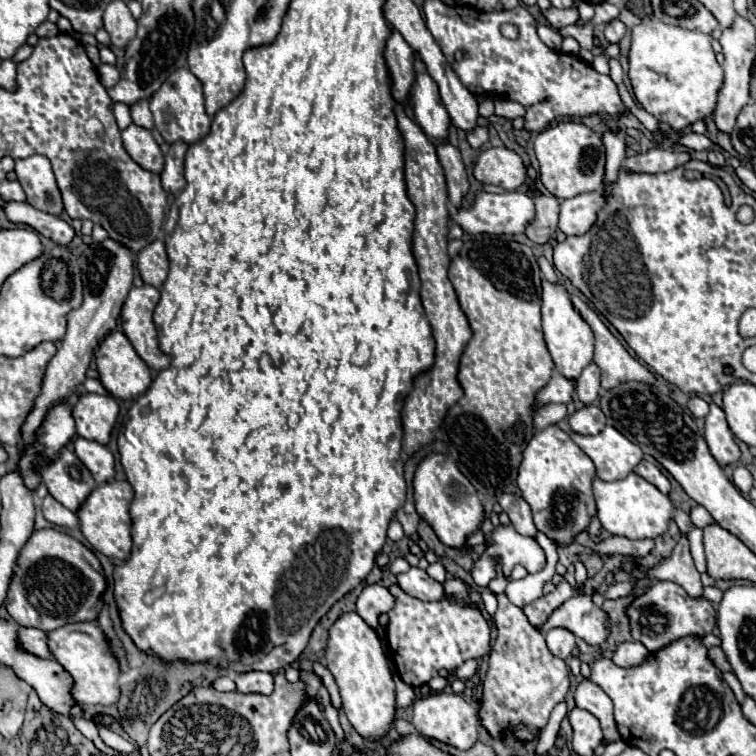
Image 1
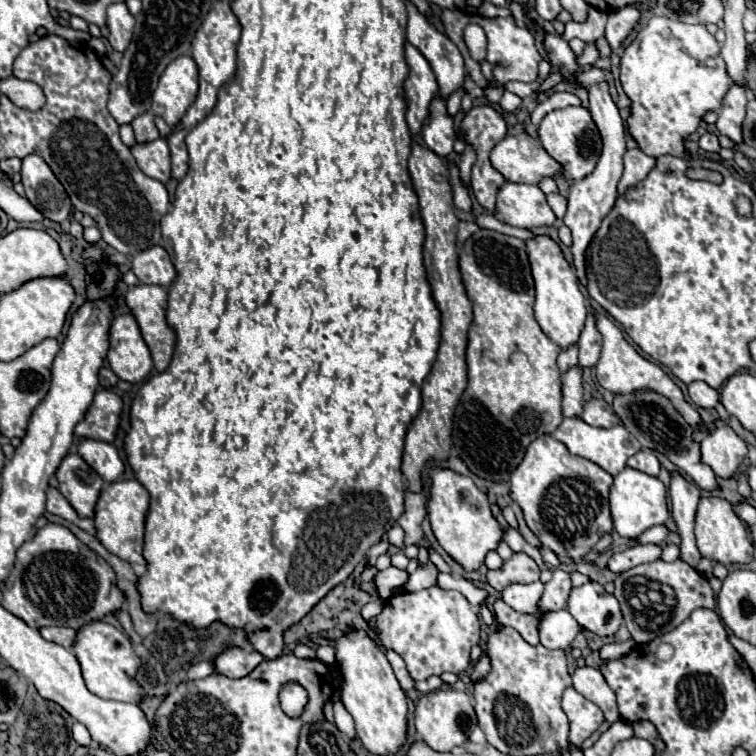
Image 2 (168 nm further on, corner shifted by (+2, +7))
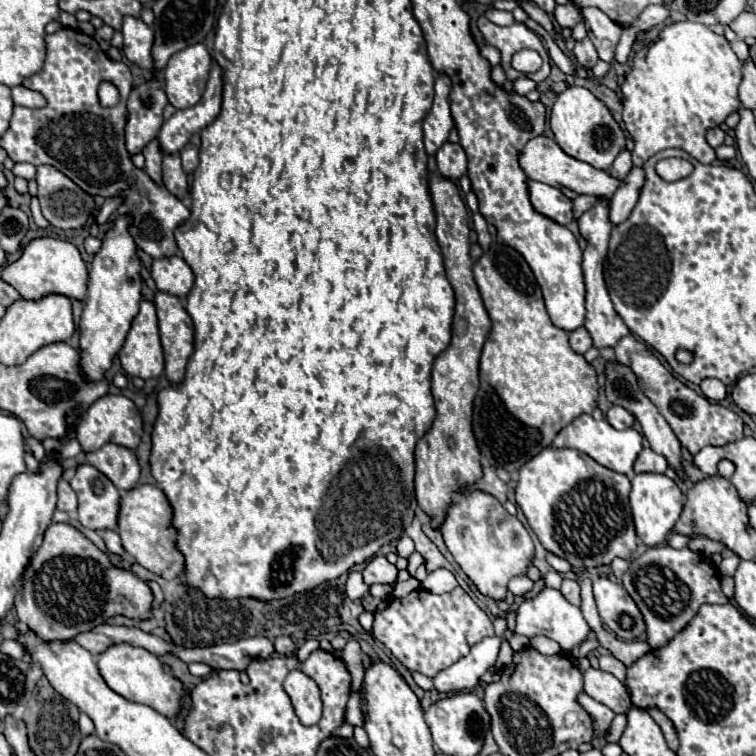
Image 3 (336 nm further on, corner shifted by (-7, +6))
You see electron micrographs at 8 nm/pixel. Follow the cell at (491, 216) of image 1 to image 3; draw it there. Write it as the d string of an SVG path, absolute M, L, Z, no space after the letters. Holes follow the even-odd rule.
M528 181L528 193L530 193L530 203L544 217L550 217L560 225L572 221L572 201L564 197L560 189L538 181Z

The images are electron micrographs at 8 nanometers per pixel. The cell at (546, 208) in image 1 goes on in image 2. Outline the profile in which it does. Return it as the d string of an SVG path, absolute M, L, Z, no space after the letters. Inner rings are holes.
M549 194L547 200L549 200L549 206L553 208L555 216L557 216L557 218L563 218L565 212L567 212L567 198L561 196L561 194Z

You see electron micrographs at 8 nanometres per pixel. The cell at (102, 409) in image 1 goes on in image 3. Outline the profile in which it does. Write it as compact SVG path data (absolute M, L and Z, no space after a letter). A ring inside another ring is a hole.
M108 393L104 397L100 397L98 401L94 401L86 409L82 421L76 427L76 439L86 453L100 449L104 443L116 443L116 445L122 445L128 449L136 449L140 443L140 437L142 437L140 413L138 413L136 405L130 399L126 399L124 395L110 395Z

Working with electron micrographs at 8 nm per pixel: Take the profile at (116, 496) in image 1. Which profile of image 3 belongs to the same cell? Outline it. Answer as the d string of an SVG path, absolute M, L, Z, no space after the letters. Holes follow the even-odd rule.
M138 485L130 491L124 491L120 497L120 513L118 513L118 535L122 539L122 547L128 555L134 557L144 569L164 577L176 579L182 575L184 559L174 549L176 531L170 525L172 509L164 495L164 491L156 485Z

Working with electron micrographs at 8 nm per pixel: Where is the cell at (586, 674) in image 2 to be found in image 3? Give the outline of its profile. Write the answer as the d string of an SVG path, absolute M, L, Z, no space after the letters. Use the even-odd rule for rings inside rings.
M590 667L584 671L584 691L598 703L610 707L614 713L628 713L632 707L626 687L612 673L602 669Z

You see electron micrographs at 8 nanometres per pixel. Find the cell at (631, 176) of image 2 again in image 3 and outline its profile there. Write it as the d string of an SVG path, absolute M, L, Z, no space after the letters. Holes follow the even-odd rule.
M632 167L632 171L628 173L628 177L624 179L622 189L618 189L612 195L612 199L610 199L610 221L614 225L626 221L626 217L634 209L634 205L636 205L636 201L640 197L644 179L646 179L644 169L642 167Z

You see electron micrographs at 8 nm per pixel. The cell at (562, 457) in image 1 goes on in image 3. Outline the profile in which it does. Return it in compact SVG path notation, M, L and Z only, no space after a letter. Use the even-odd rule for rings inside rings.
M546 447L520 469L516 503L524 511L528 525L532 527L532 531L536 533L546 551L566 559L576 569L588 569L608 565L614 557L628 559L634 553L638 537L632 527L628 493L630 493L630 479L626 475L598 465L592 457L576 449Z

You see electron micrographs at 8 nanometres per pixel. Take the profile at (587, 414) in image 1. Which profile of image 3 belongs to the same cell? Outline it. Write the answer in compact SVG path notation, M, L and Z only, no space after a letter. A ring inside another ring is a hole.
M612 405L606 413L606 421L614 427L614 429L628 429L634 423L634 415L630 411L626 411L624 407Z

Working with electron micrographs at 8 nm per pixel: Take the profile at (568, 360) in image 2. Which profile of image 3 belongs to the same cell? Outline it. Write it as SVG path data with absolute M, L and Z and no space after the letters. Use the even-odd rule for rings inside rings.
M584 327L570 333L570 347L578 355L584 355L592 347L592 339L590 339L590 335L588 335L588 331Z

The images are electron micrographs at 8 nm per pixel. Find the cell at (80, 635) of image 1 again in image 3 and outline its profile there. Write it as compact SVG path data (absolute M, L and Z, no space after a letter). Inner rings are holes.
M110 645L106 653L98 655L98 669L106 685L118 695L122 695L124 699L148 705L154 711L166 715L168 719L176 717L176 713L180 711L180 697L184 693L182 683L174 677L168 677L162 671L158 657L146 653L146 649L138 649L134 645Z

